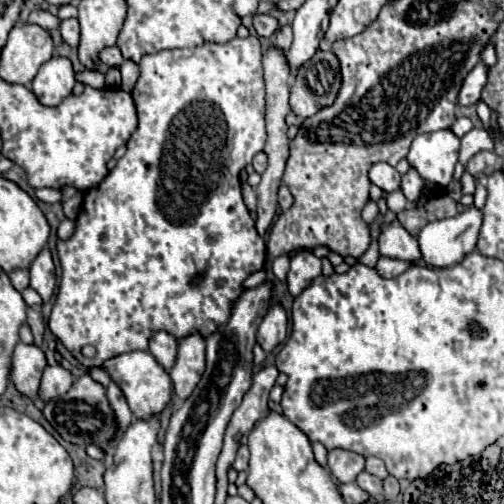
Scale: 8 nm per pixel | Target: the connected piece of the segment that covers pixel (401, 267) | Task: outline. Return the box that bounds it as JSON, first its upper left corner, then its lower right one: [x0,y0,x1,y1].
[375,256,411,278]

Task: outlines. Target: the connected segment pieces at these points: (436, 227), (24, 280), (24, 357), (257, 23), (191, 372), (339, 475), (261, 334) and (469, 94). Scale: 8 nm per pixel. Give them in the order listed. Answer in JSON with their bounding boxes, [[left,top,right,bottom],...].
[[417,208,481,268],[9,270,29,292],[11,341,47,398],[253,14,277,36],[171,334,205,400],[327,450,365,484],[257,304,287,354],[459,64,487,106]]

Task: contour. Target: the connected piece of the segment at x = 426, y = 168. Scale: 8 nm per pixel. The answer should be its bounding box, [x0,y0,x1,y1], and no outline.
[407,130,459,190]

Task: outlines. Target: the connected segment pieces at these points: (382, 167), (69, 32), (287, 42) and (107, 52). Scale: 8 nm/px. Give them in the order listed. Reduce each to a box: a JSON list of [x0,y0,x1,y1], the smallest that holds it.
[[369,162,401,192],[61,18,79,46],[275,26,293,50],[101,48,123,66]]

